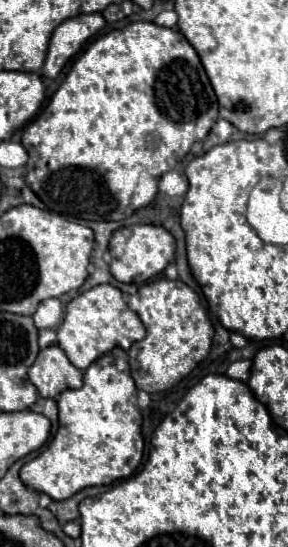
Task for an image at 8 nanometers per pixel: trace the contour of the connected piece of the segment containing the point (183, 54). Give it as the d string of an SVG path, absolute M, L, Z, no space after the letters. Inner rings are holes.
M138 21L138 23L130 23L124 29L114 29L110 33L116 35L102 35L100 39L92 41L84 53L76 59L76 63L72 65L72 71L68 73L68 77L64 79L64 83L60 85L60 89L54 93L54 97L50 99L48 107L24 127L22 133L22 145L28 149L28 163L26 163L26 183L28 187L48 205L50 211L66 217L66 219L84 219L84 221L122 221L126 217L130 217L136 209L146 207L148 203L152 203L152 199L158 193L158 179L160 175L164 175L166 171L174 169L176 163L190 151L192 143L200 139L194 121L198 119L198 99L192 91L192 87L196 87L192 83L192 79L186 75L184 65L202 65L200 57L196 55L194 47L186 41L186 37L178 31L178 29L168 29L168 27L160 27L156 23L148 23L148 21Z

